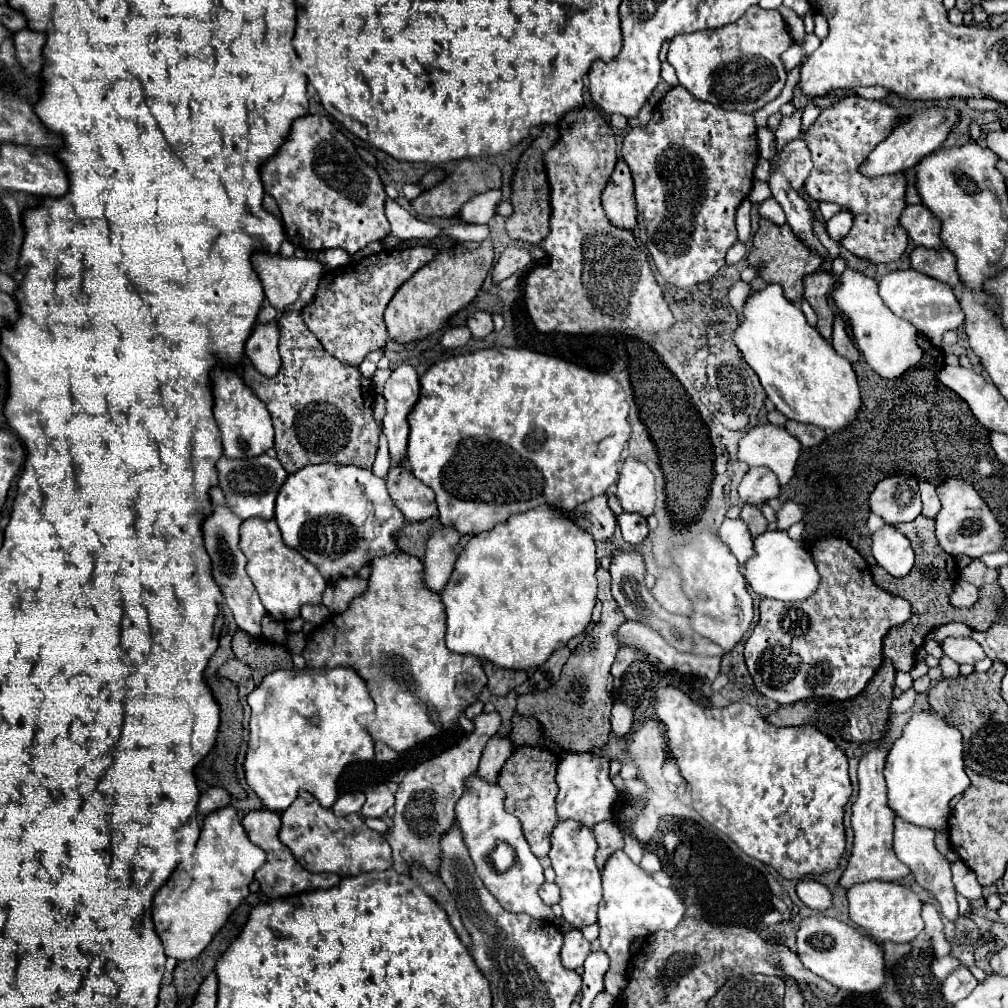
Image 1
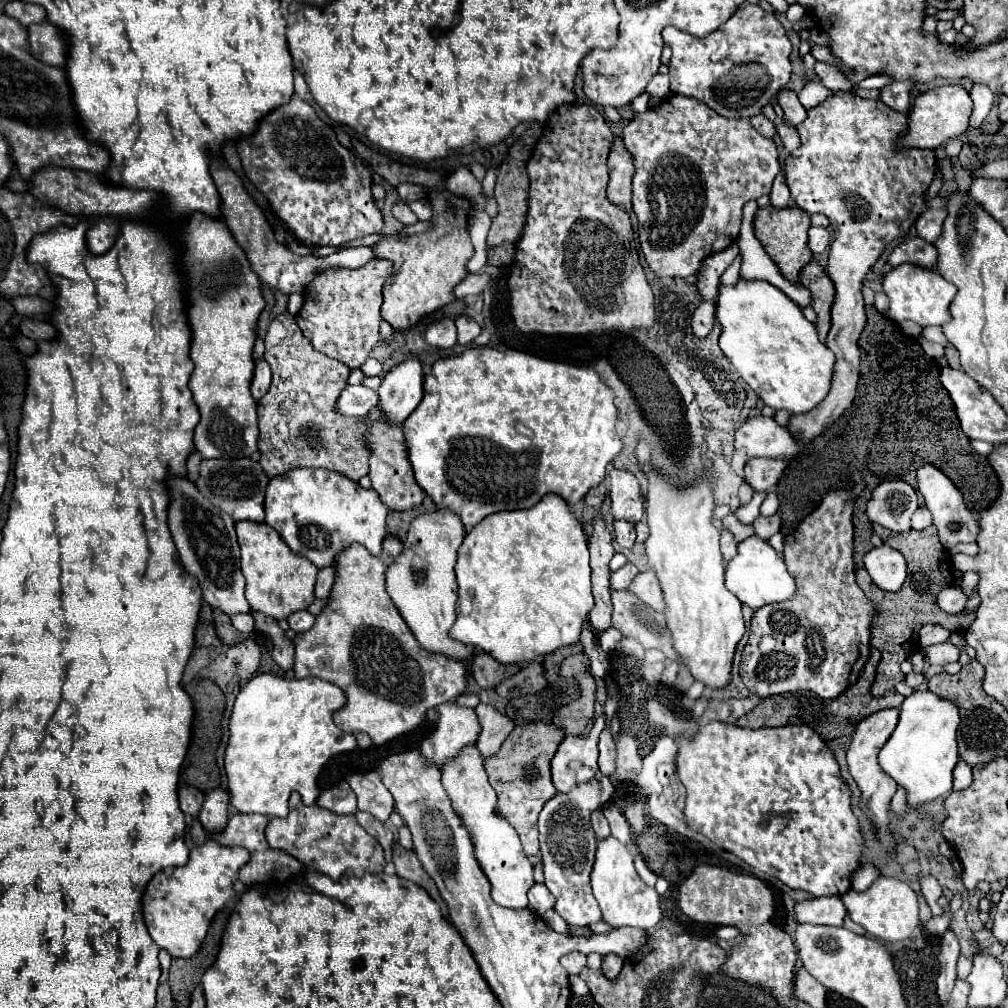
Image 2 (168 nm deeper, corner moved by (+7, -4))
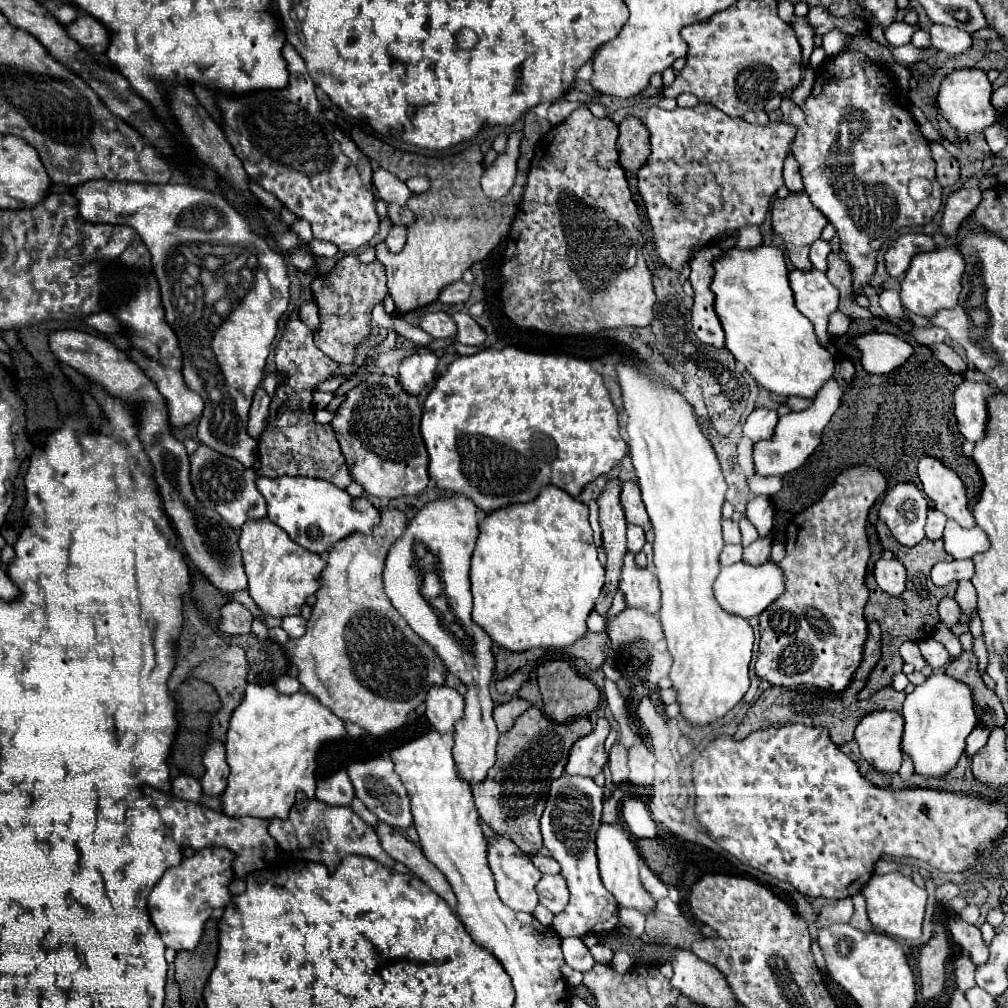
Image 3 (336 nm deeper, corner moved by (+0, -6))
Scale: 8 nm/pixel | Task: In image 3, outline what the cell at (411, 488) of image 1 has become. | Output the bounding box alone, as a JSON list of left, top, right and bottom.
[332,374,428,500]

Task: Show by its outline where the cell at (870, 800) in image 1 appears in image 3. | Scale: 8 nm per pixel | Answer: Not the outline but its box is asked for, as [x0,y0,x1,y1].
[856,710,904,774]

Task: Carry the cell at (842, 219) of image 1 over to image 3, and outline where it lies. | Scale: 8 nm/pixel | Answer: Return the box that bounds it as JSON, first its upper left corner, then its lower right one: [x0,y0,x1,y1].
[810,238,832,272]

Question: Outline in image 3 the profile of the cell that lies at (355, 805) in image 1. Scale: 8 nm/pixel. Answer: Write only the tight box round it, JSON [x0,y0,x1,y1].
[316,770,354,806]

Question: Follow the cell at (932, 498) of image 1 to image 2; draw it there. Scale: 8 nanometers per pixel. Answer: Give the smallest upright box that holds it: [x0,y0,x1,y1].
[911,506,933,530]

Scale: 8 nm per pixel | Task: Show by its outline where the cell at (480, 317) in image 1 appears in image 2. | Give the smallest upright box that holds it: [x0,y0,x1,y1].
[455,316,481,344]

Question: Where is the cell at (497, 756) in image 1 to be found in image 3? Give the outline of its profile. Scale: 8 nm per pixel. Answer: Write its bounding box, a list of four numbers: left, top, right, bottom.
[494,698,532,734]

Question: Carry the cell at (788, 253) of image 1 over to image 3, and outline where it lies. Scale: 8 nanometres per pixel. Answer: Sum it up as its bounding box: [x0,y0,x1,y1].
[772,192,828,272]

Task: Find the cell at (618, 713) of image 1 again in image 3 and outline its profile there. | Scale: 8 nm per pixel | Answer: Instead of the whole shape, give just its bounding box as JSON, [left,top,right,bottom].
[610,744,628,784]

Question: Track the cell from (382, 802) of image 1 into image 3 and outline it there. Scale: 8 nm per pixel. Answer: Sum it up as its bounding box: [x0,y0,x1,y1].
[348,758,412,830]

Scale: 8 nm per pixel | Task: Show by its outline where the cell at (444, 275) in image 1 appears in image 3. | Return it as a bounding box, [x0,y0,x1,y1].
[352,112,552,314]

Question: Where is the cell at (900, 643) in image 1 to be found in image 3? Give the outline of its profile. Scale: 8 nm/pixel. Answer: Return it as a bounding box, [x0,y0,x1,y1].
[858,522,954,700]

